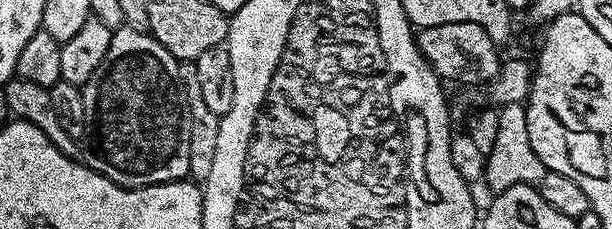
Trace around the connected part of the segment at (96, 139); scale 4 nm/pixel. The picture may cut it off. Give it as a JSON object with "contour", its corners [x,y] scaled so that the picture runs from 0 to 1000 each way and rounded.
{"contour":[[[201,105],[198,122],[190,122],[181,140],[176,188],[176,240],[170,240],[170,275],[150,310],[150,345],[144,345],[134,376],[137,415],[137,502],[141,507],[141,594],[139,611],[147,616],[147,672],[137,686],[137,716],[147,738],[155,738],[163,764],[183,782],[204,825],[227,825],[237,808],[260,808],[270,790],[296,790],[307,760],[307,590],[310,585],[310,454],[304,441],[304,384],[297,358],[296,279],[261,188],[253,162],[247,162],[235,127],[217,127],[209,105]]]}

